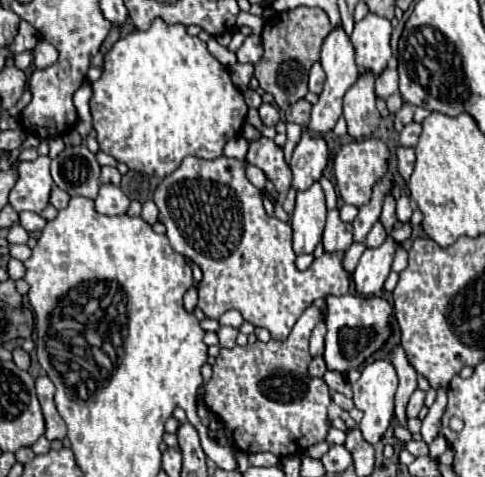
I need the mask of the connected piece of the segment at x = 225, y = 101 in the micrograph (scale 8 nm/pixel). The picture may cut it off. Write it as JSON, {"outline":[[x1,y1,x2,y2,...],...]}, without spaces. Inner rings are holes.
{"outline":[[154,18,148,30,138,30,134,28,130,34,126,34,124,38,120,38,104,56,104,64,102,64,102,76,98,82,92,84,92,98,90,98,90,112,94,118,94,130,98,134,98,144,100,150,110,154,116,162,124,162,130,170,134,172,144,172,148,176,156,176,156,178,164,178,170,172,174,172,184,156,196,156,196,158,204,158,204,160,214,160,218,156,222,156,222,148,224,144,238,136,244,120,246,120,246,112,248,106,244,102,244,96,240,94,240,90,232,84,230,80,230,72,228,68,224,68,206,48,206,42,202,42,198,36,188,36,186,34,186,26,184,24,166,24,162,18]]}

